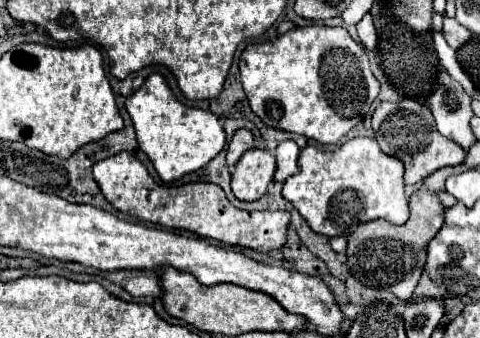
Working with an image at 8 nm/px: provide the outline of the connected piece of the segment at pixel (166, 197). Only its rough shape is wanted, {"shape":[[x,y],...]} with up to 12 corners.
{"shape":[[132,154],[94,164],[120,212],[270,252],[288,212],[234,208],[216,184],[152,184]]}

